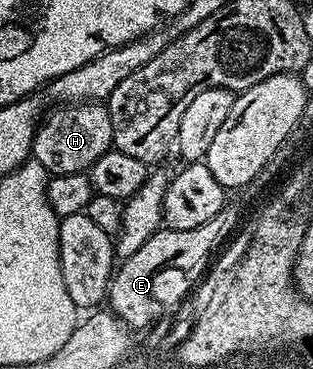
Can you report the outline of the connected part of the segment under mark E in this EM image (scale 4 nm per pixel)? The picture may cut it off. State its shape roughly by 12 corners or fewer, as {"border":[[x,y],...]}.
{"border":[[226,203],[199,227],[158,229],[124,258],[108,308],[133,331],[163,320],[234,236]]}

